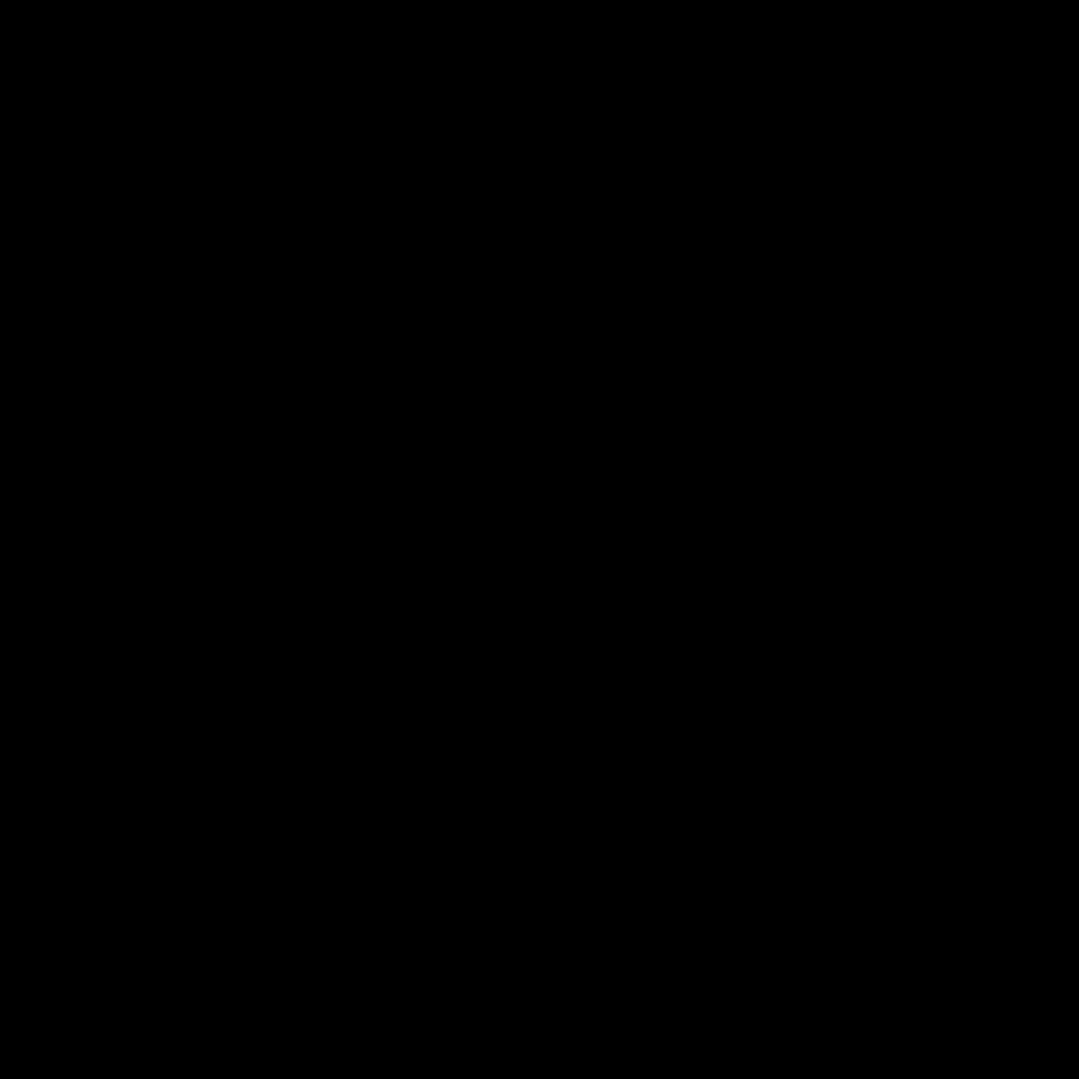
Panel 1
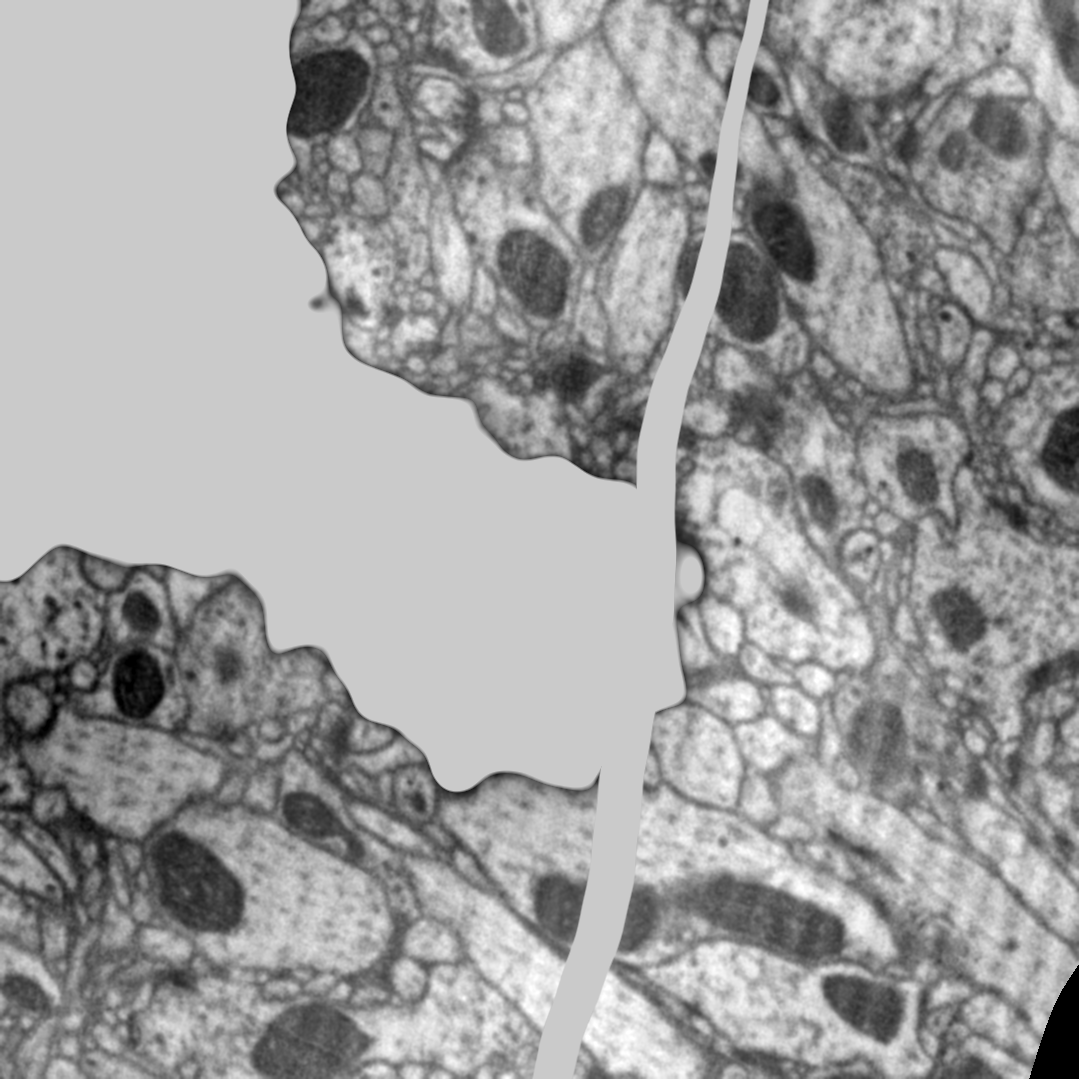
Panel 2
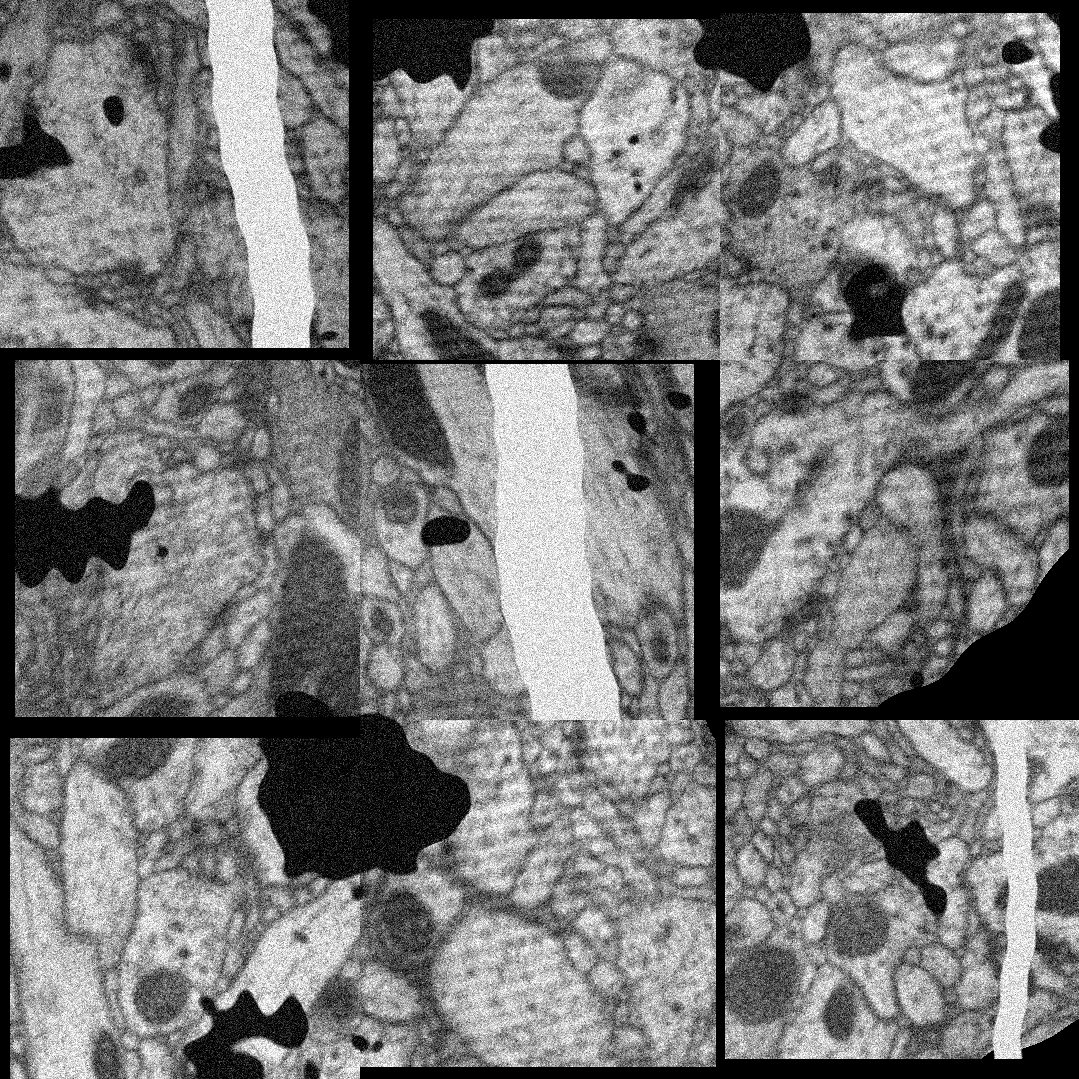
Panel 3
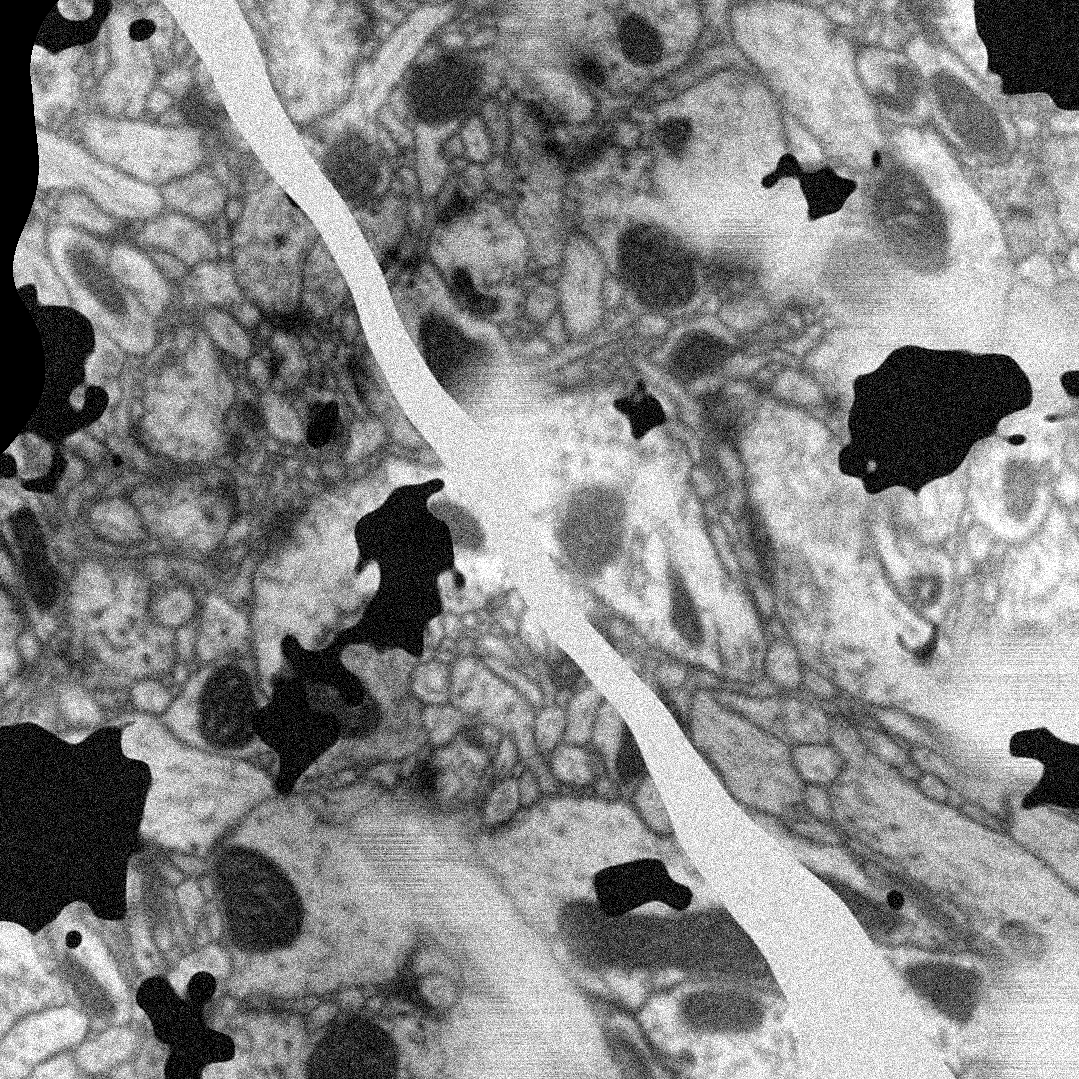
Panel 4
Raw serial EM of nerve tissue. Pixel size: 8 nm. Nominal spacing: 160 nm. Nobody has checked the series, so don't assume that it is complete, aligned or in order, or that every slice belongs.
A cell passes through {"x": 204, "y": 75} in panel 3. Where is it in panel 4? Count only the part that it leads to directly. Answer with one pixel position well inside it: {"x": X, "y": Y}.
{"x": 474, "y": 687}

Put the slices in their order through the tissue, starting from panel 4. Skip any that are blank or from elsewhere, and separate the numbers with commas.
4, 2, 3

